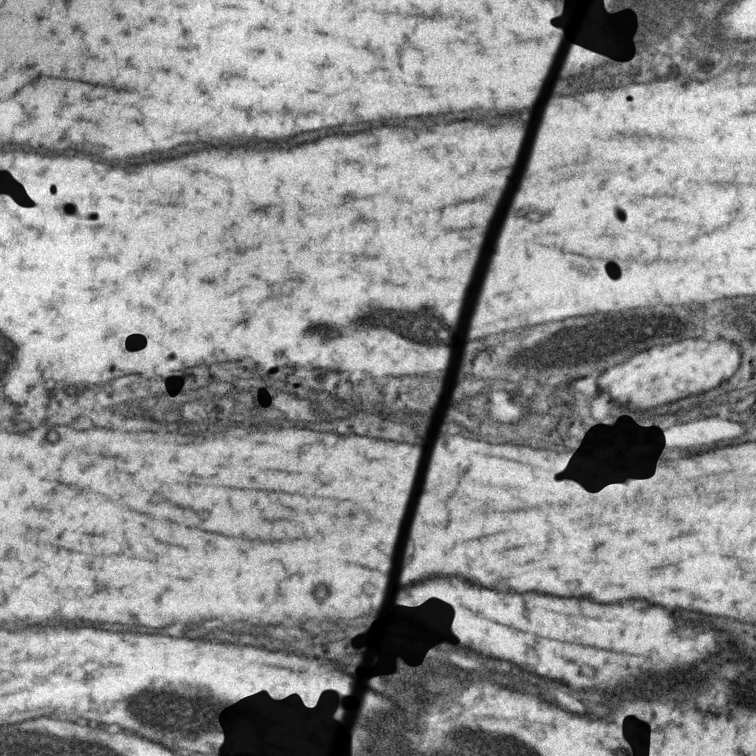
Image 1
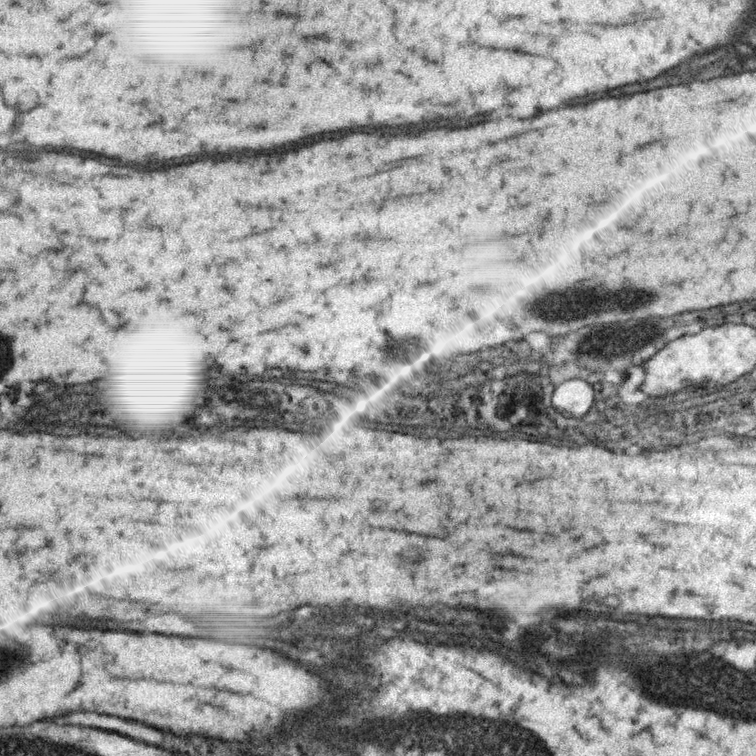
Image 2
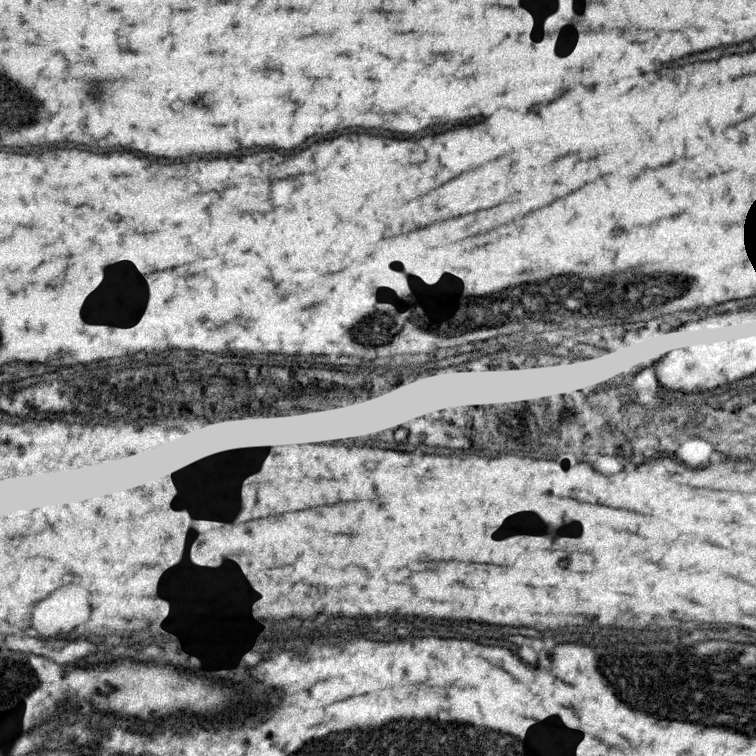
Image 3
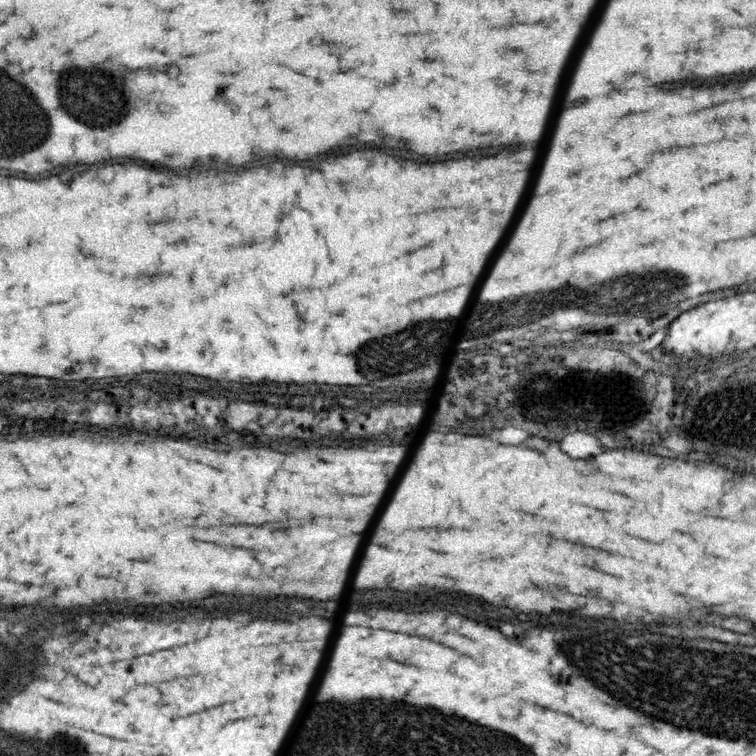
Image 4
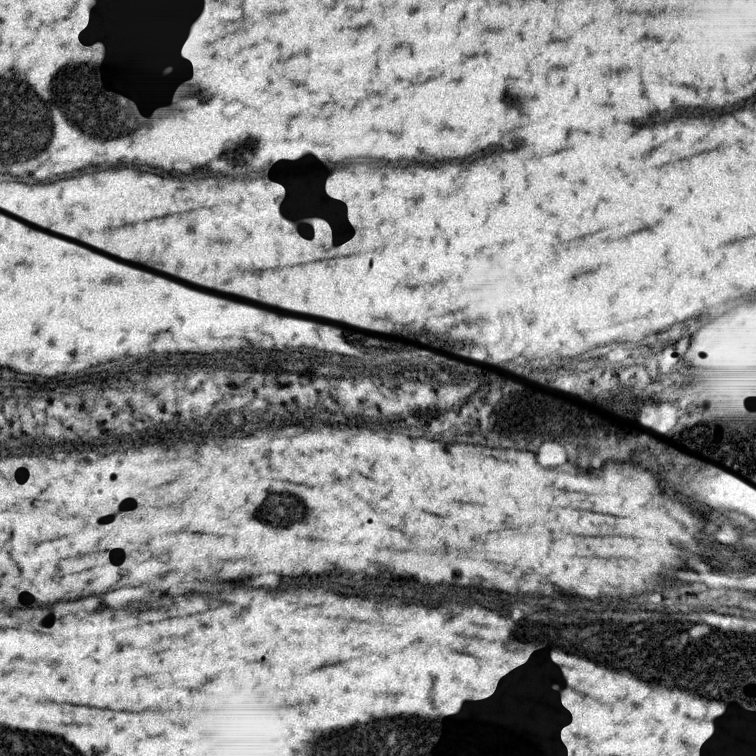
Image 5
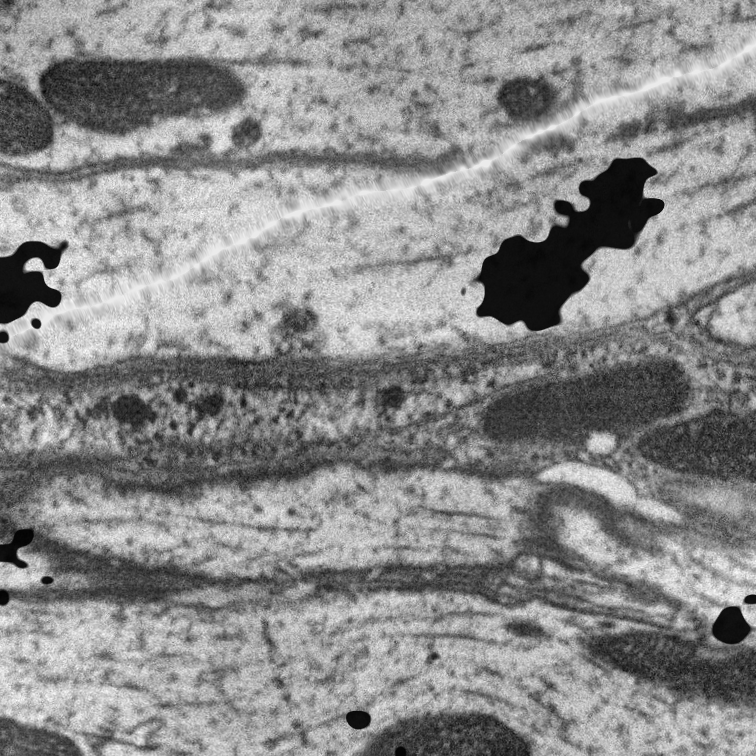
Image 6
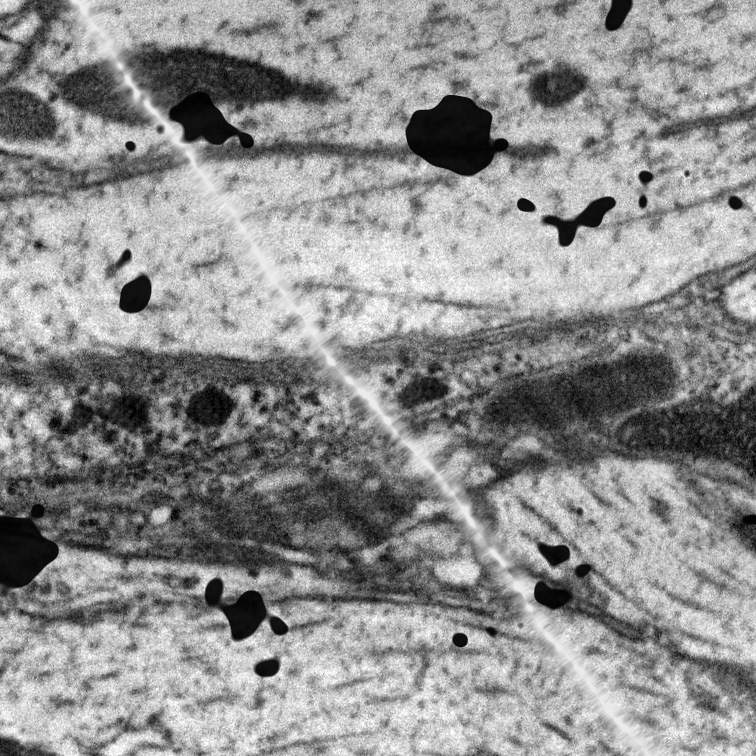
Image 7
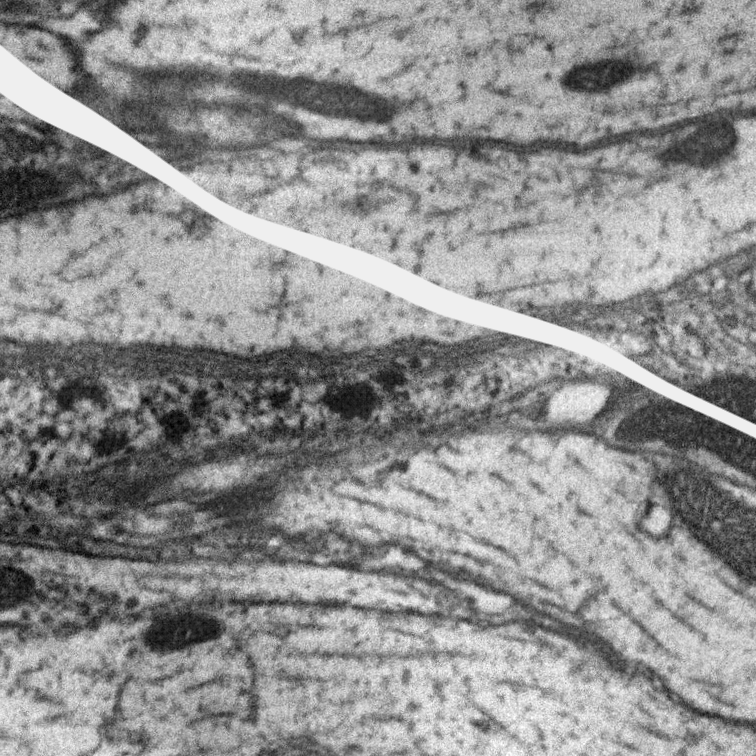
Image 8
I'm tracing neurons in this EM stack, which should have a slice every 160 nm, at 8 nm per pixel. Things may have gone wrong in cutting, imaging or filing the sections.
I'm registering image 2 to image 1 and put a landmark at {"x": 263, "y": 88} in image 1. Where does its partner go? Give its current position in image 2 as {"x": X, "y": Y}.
{"x": 254, "y": 89}

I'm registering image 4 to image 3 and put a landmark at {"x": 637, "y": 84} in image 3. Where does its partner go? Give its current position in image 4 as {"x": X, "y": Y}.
{"x": 628, "y": 92}

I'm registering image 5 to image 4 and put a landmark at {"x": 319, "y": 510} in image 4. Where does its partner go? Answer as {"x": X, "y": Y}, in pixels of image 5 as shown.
{"x": 317, "y": 484}

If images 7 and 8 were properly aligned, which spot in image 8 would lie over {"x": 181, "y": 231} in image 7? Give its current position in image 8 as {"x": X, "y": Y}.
{"x": 174, "y": 232}

